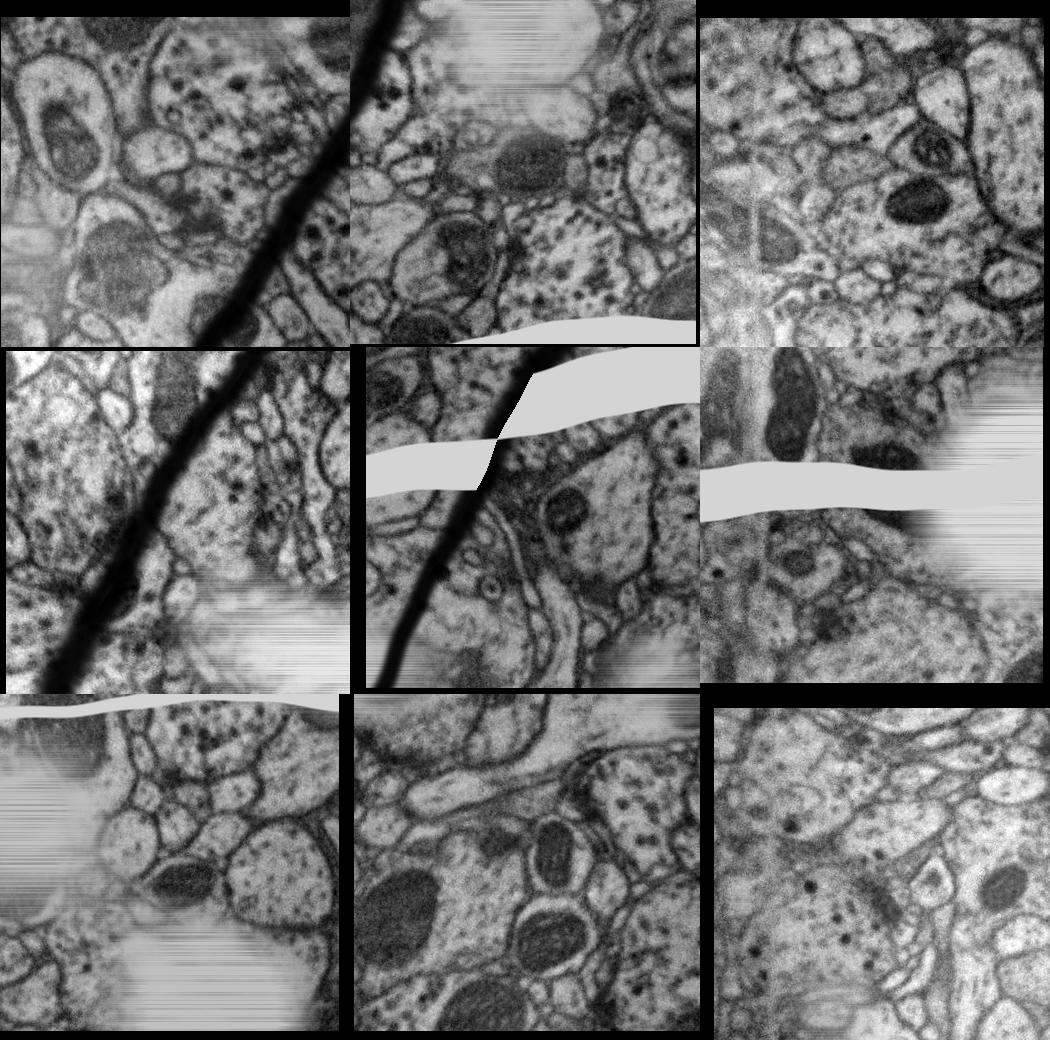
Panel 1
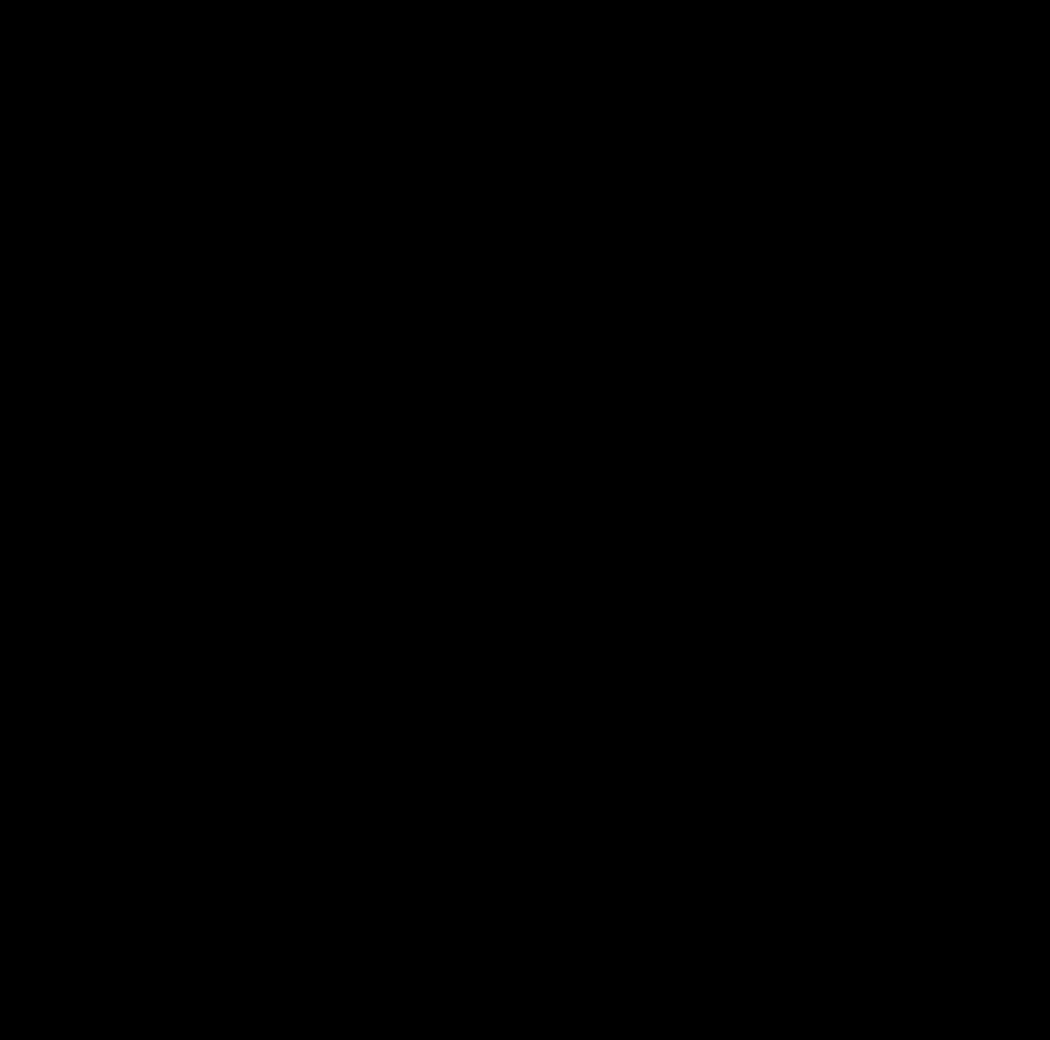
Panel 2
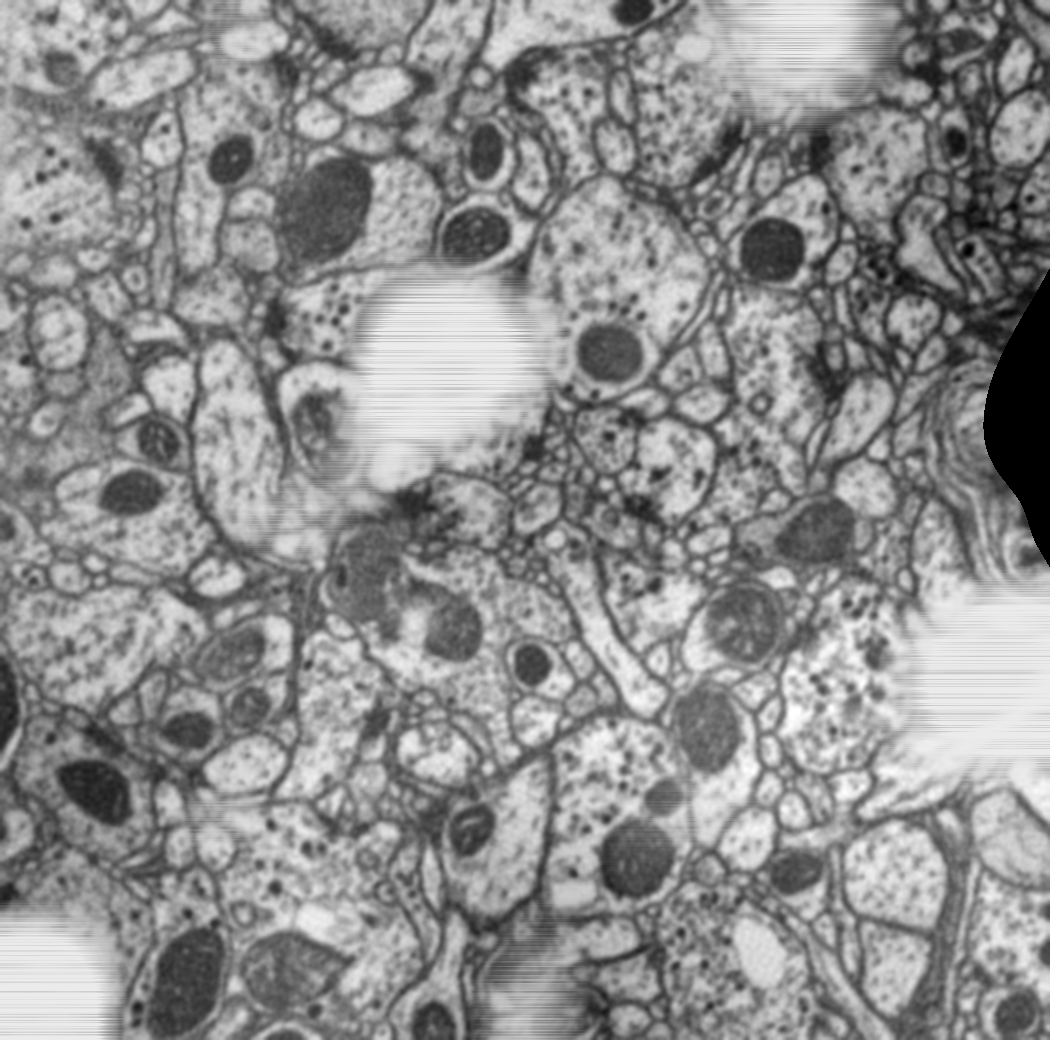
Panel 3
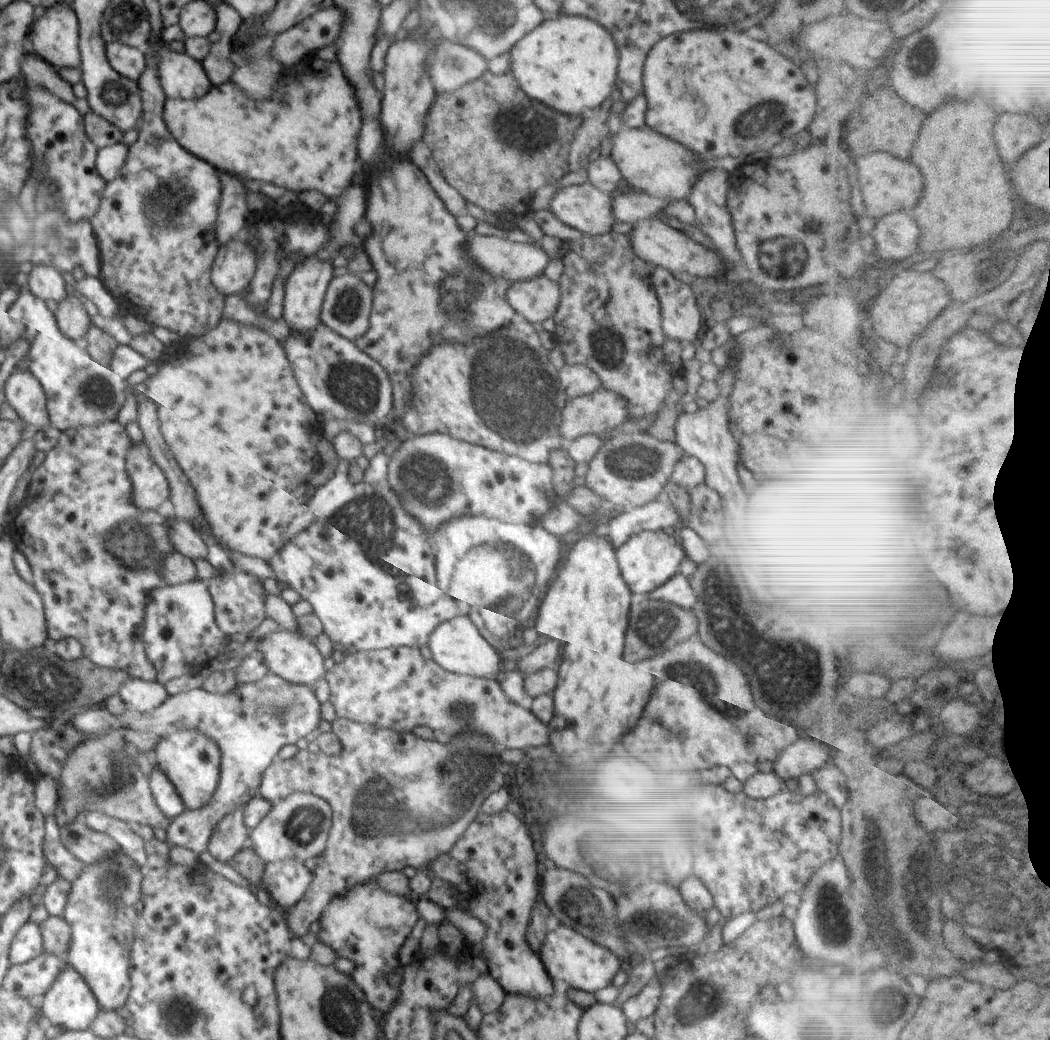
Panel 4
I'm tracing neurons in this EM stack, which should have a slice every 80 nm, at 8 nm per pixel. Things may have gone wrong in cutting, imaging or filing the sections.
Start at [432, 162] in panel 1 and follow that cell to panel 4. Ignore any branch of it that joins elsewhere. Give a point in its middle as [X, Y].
[140, 696]

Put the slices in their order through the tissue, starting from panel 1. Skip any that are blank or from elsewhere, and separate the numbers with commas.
1, 3, 4

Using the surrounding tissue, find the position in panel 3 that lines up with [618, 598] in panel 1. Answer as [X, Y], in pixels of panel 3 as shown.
[512, 911]

